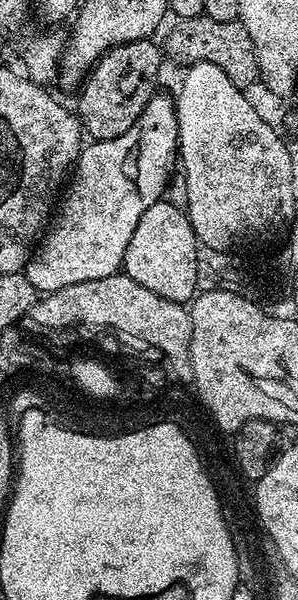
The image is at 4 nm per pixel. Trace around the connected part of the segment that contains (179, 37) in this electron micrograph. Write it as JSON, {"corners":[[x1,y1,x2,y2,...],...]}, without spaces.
{"corners":[[199,16,193,20,185,20,172,32,172,52,178,59,188,64,198,62,214,62,214,66,222,66,226,70,226,78,234,82,234,86,248,90,252,83,260,80,260,67,258,66,258,54,254,50,254,42,250,42,250,34,246,34,246,26,242,26,239,20,230,22,214,22,209,16]]}

